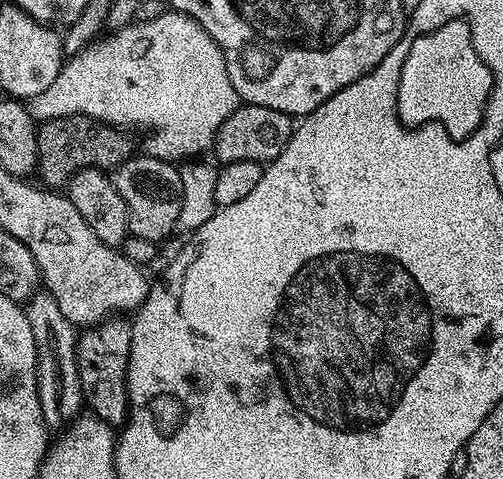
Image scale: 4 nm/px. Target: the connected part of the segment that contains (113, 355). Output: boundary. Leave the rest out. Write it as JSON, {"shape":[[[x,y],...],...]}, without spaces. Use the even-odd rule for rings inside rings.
{"shape":[[[123,317],[104,319],[95,326],[86,328],[75,340],[77,373],[81,377],[81,389],[86,410],[92,415],[101,417],[112,429],[122,428],[127,422],[127,366],[131,348],[131,323]]]}

